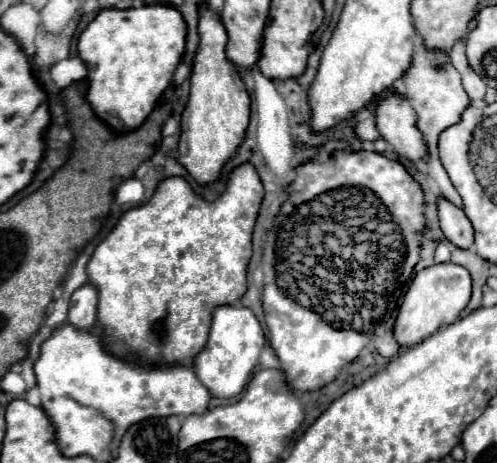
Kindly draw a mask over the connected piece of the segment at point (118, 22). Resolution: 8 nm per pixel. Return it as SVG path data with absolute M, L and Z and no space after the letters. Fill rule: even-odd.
M143 4L129 10L101 10L79 36L79 58L87 68L87 102L95 116L113 132L131 132L151 114L171 84L185 50L185 20L163 4Z

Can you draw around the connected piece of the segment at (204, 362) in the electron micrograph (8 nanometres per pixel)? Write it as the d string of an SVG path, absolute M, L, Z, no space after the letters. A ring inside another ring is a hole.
M229 304L229 306L219 306L213 312L213 324L209 332L209 340L205 348L195 356L193 360L193 370L201 384L211 392L211 396L217 398L233 398L241 394L245 384L251 378L251 372L255 364L259 362L259 354L265 346L265 336L261 330L259 320L255 314L241 306L241 304Z

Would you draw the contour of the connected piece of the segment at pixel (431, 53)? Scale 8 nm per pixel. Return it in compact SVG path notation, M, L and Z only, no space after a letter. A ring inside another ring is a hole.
M419 42L411 66L407 68L407 72L403 74L403 82L405 82L405 98L413 104L415 112L417 112L417 128L425 138L427 144L427 174L435 180L435 184L441 190L439 198L447 198L453 204L461 207L462 198L455 187L452 185L445 168L441 166L439 158L437 158L437 136L457 124L457 120L461 118L461 112L469 106L469 96L461 86L461 76L459 72L453 68L451 62L447 62L447 52L443 50L429 50L423 42Z

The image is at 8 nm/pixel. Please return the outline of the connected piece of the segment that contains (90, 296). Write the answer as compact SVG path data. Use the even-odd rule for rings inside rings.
M87 282L71 294L67 322L77 324L77 328L95 326L95 322L97 322L97 288L93 284Z

